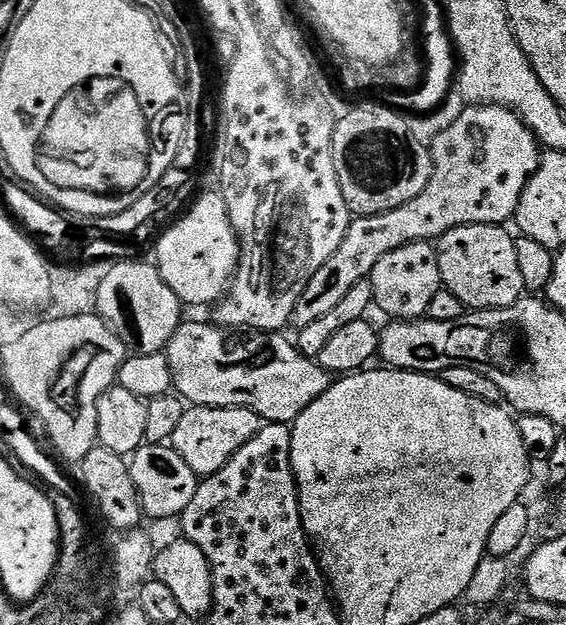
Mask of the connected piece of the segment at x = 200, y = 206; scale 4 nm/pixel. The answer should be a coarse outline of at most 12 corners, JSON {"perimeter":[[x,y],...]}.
{"perimeter":[[205,192],[153,259],[188,308],[223,298],[239,261],[229,209]]}

